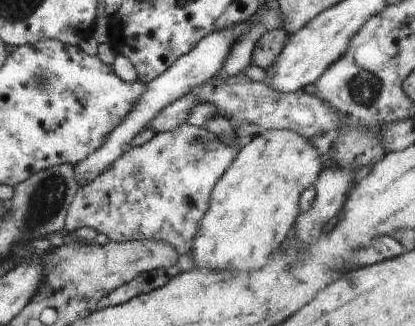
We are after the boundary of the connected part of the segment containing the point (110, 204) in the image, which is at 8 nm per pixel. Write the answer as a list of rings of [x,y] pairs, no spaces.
[[[185,121],[175,130],[156,132],[151,140],[141,146],[125,148],[99,176],[79,187],[69,205],[64,228],[71,232],[89,226],[108,236],[111,241],[154,240],[176,247],[179,255],[191,252],[194,238],[200,230],[200,222],[211,204],[213,187],[231,166],[246,141],[243,137],[237,137],[235,128],[234,134],[234,143],[226,143],[212,131]]]

